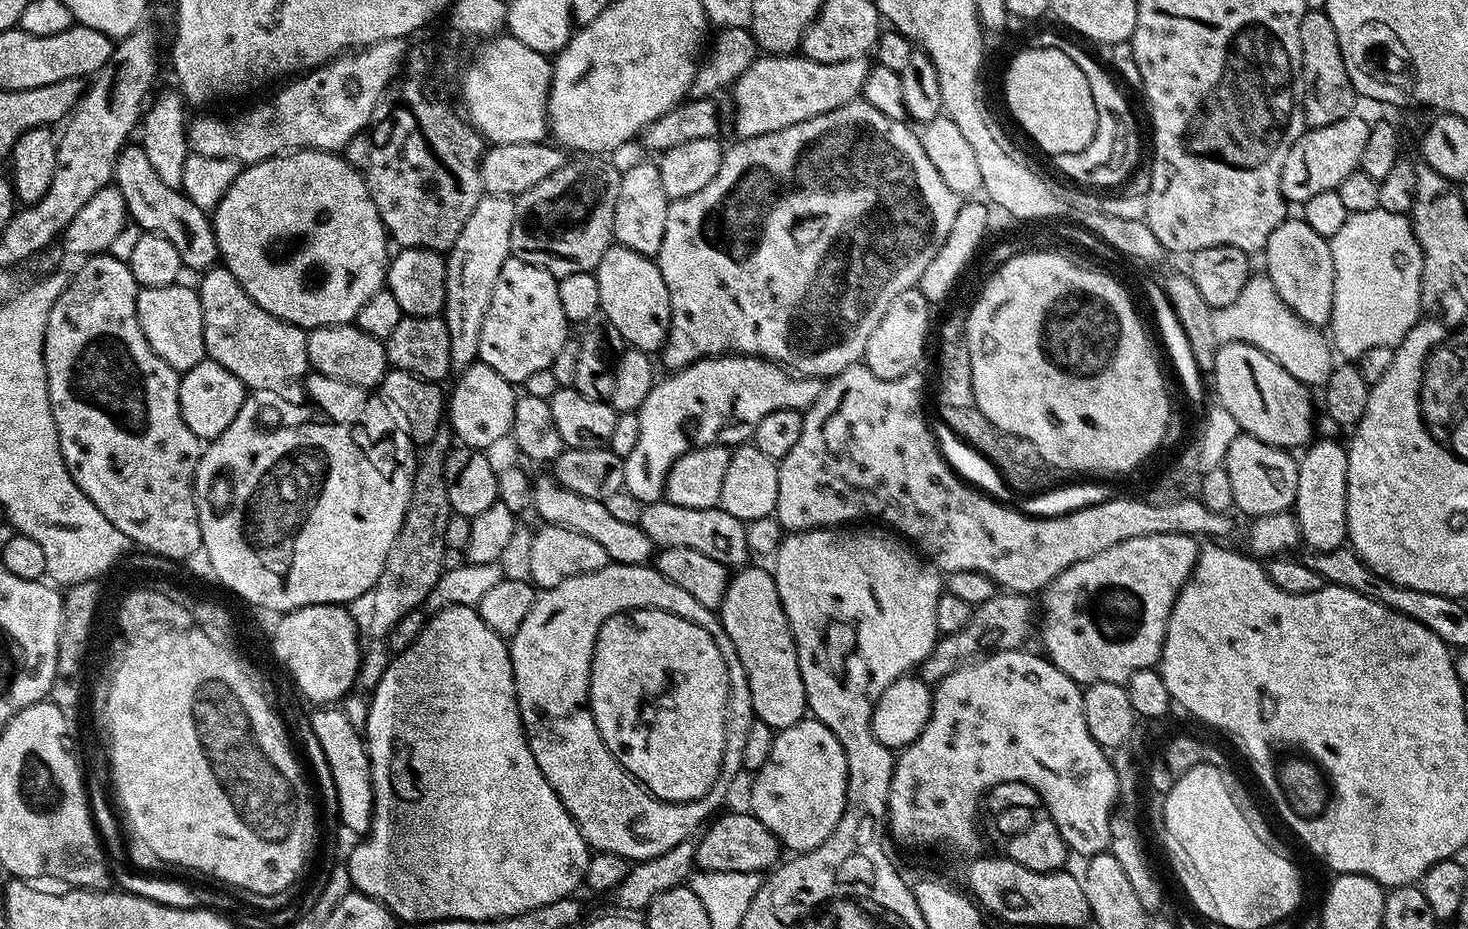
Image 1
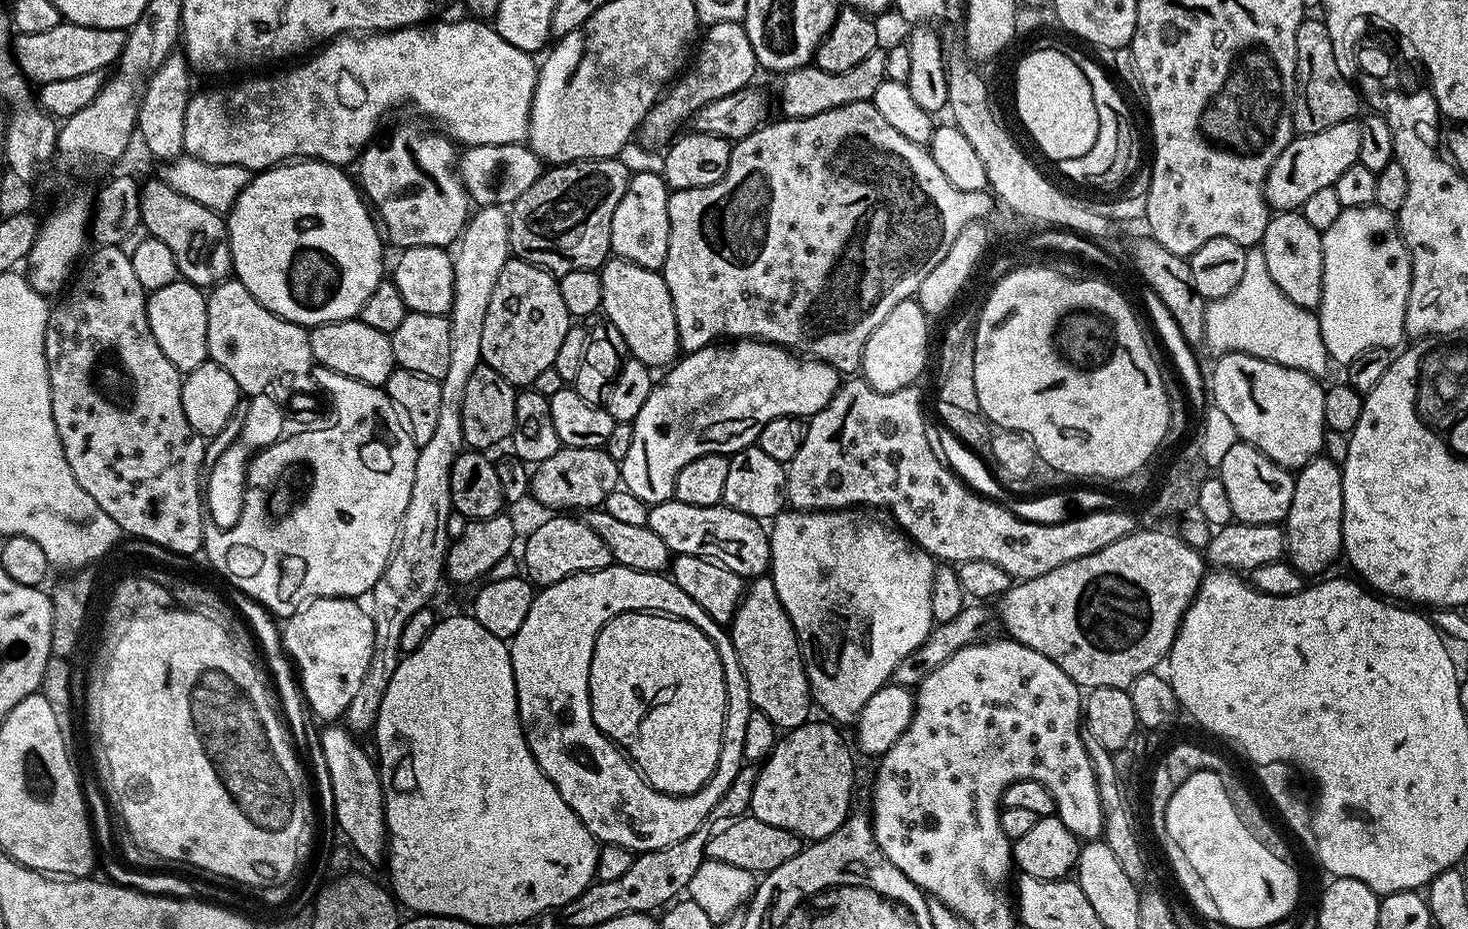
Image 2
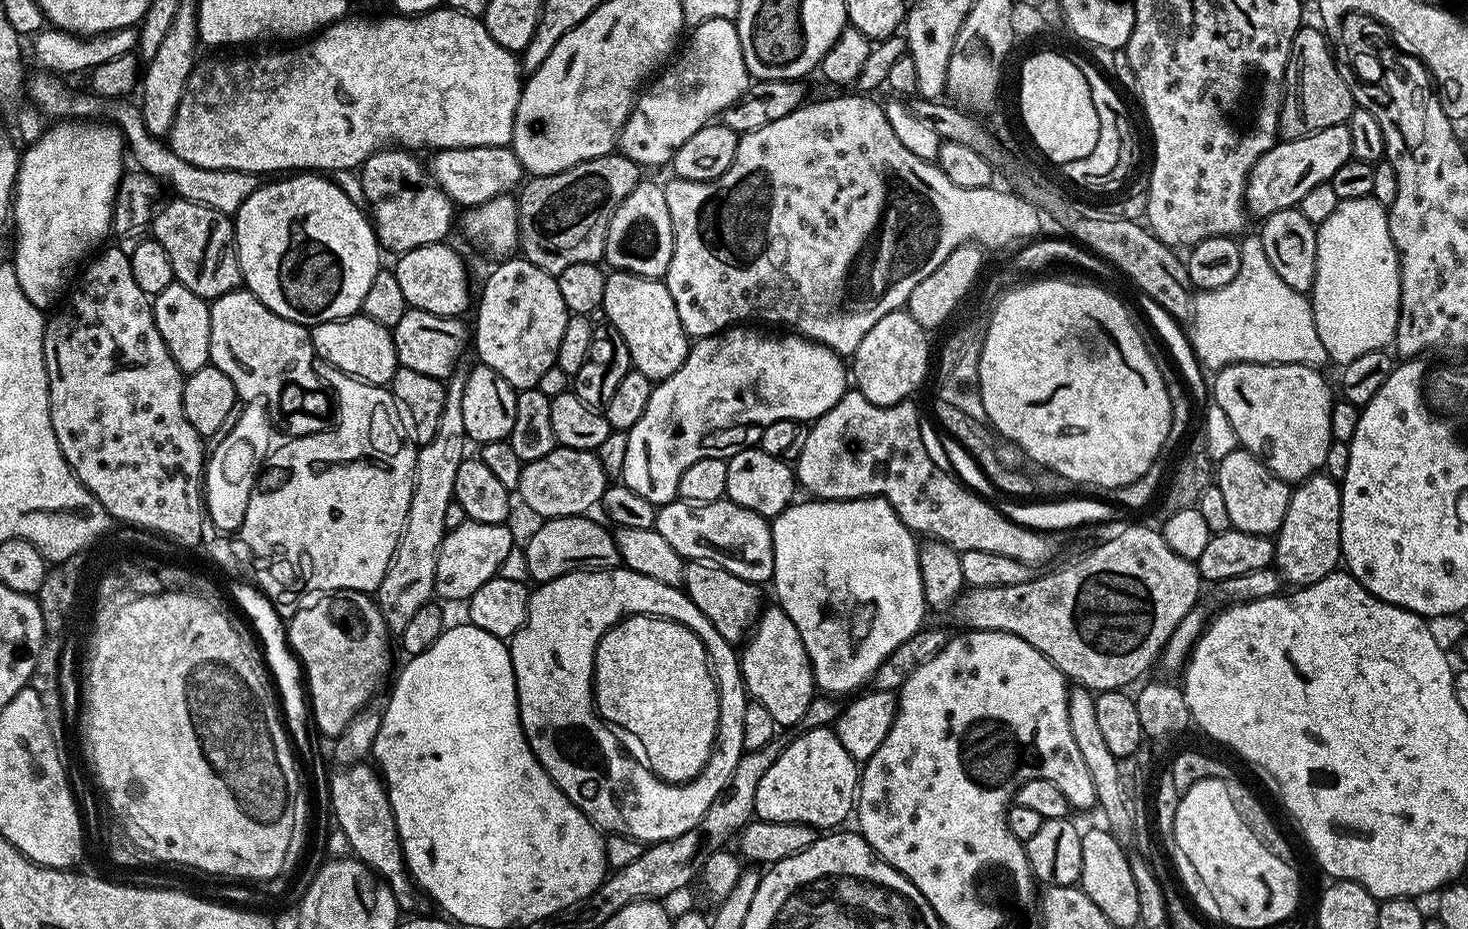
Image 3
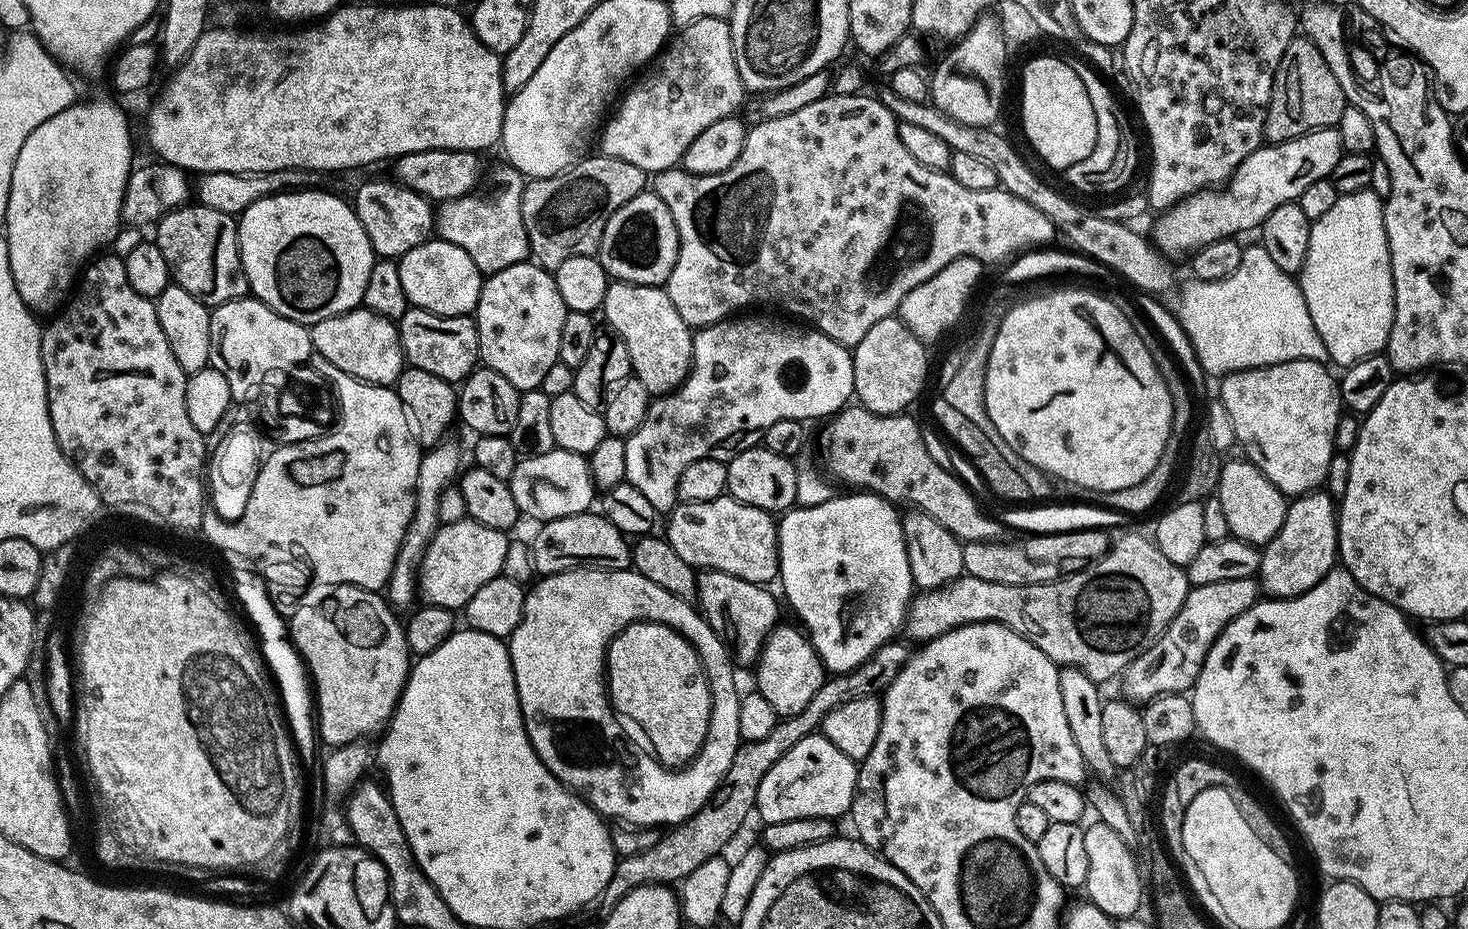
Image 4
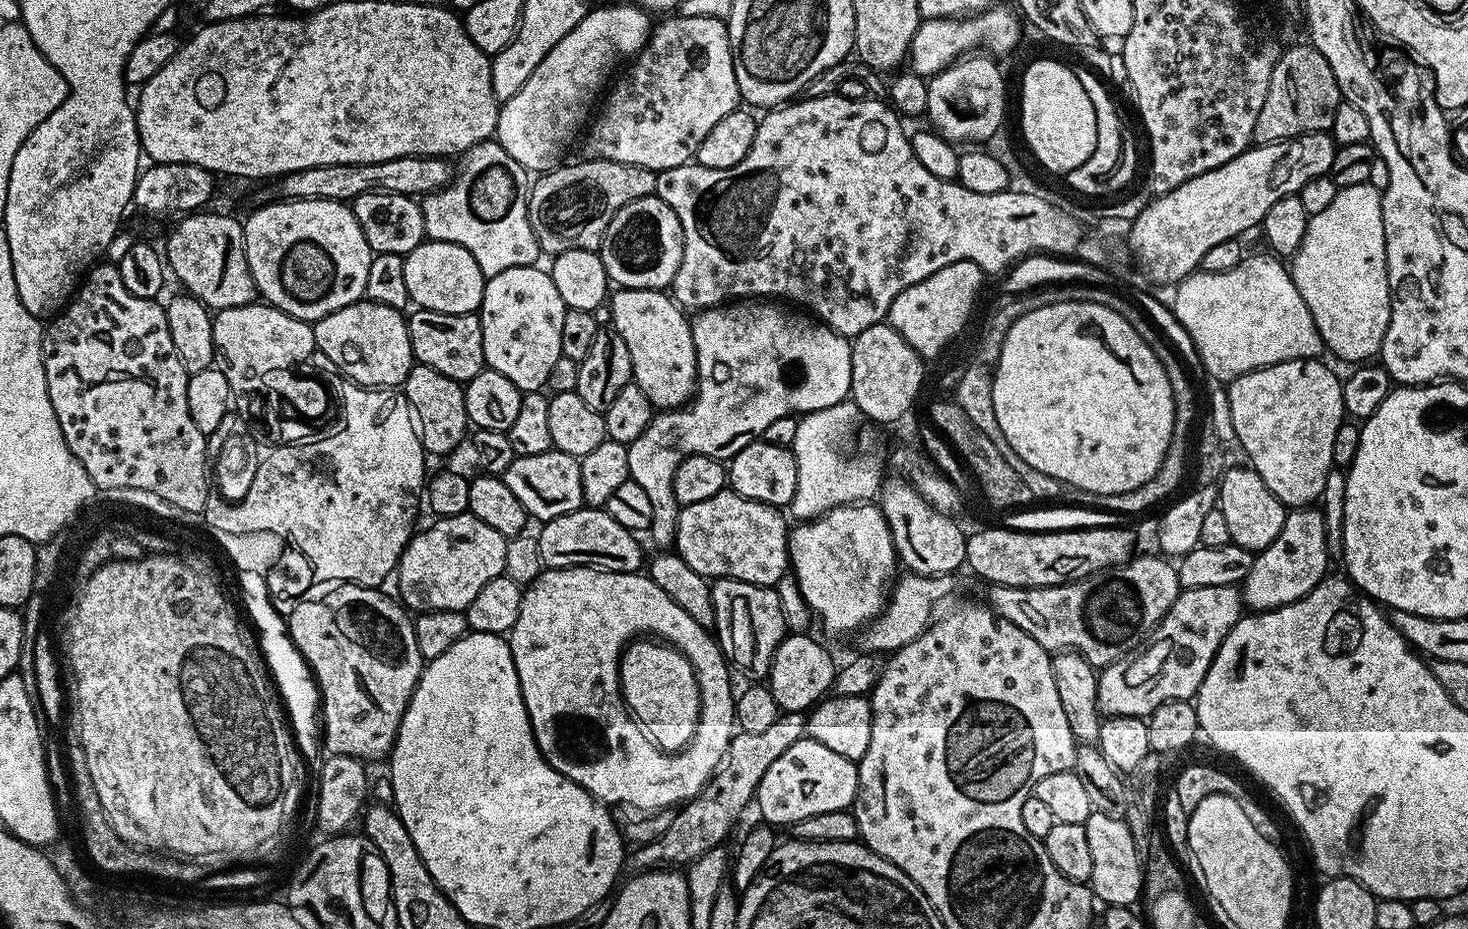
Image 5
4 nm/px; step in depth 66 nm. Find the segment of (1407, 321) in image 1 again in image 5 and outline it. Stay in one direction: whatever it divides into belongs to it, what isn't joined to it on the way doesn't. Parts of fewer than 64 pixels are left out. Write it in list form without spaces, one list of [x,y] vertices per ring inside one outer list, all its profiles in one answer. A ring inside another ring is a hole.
[[[1370,183],[1362,186],[1338,188],[1334,194],[1334,202],[1330,202],[1330,206],[1326,206],[1326,210],[1308,217],[1306,234],[1298,246],[1296,255],[1291,257],[1290,260],[1292,281],[1294,286],[1298,286],[1298,294],[1302,294],[1302,302],[1306,302],[1310,314],[1314,318],[1314,326],[1318,326],[1318,334],[1324,339],[1325,349],[1329,353],[1333,352],[1340,360],[1349,360],[1349,365],[1352,366],[1379,357],[1382,338],[1386,338],[1386,326],[1390,322],[1390,290],[1388,289],[1388,275],[1386,274],[1386,238],[1384,237],[1384,227],[1382,226],[1381,195],[1381,189],[1374,187]]]

